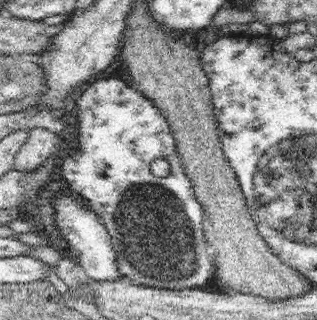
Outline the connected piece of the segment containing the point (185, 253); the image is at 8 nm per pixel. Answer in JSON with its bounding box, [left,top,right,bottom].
[59,79,216,290]

